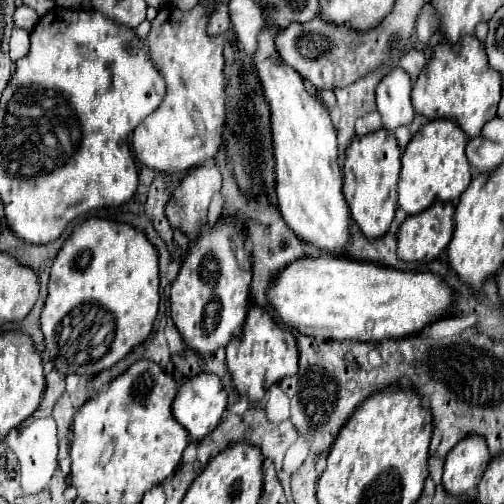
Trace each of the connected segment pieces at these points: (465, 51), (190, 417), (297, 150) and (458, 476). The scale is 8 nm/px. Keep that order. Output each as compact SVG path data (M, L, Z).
M462 37L456 45L440 43L432 59L420 73L412 89L412 105L426 119L456 119L458 127L472 139L480 135L484 123L496 117L502 95L502 75L488 67L484 45L474 37Z
M200 373L196 377L186 379L178 391L176 391L176 399L172 403L172 413L176 417L176 421L188 431L192 441L200 441L202 437L206 437L208 433L214 431L214 427L220 423L220 417L226 409L226 391L220 383L220 379L212 373Z
M266 25L260 33L254 63L272 111L278 207L286 225L304 243L324 253L344 255L350 243L350 209L342 195L336 129L324 103L312 97L302 77L280 59L274 47L274 33L272 25Z
M468 435L462 439L446 457L442 485L450 495L464 495L474 489L486 465L490 463L490 451L486 447L484 437Z

